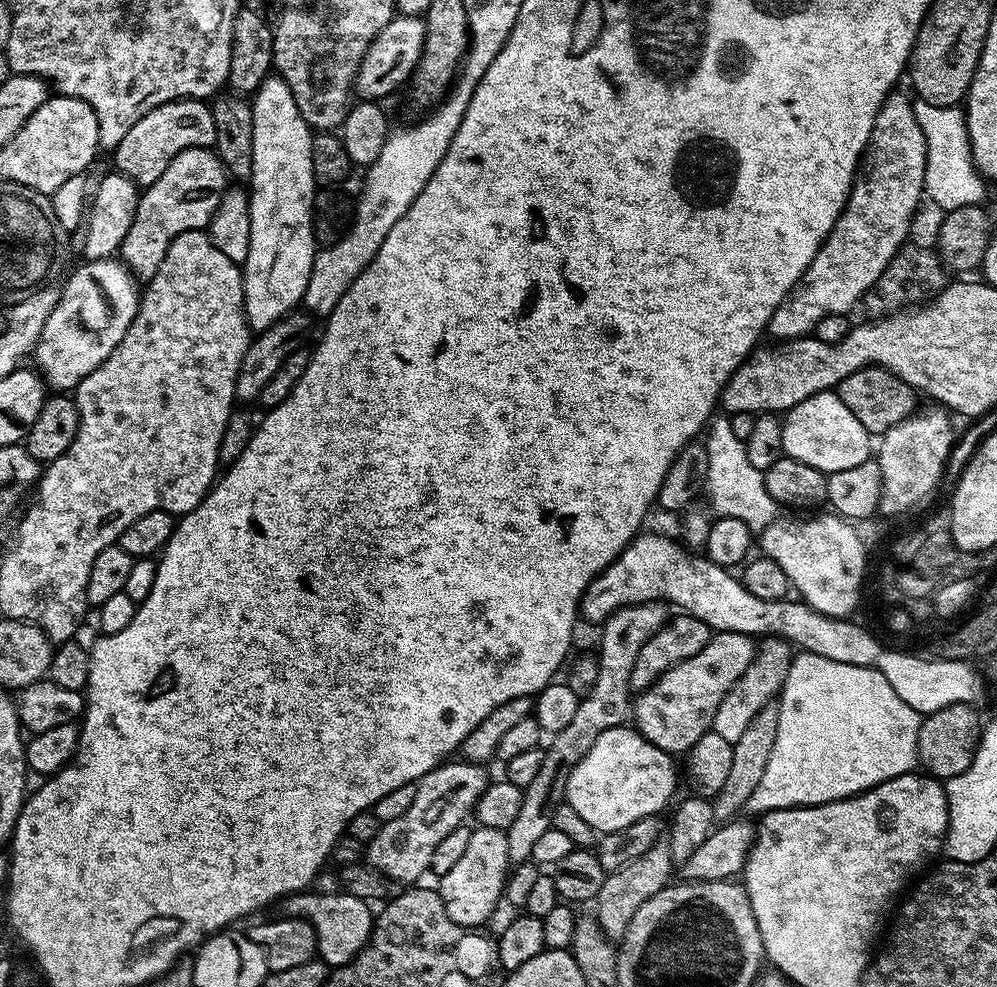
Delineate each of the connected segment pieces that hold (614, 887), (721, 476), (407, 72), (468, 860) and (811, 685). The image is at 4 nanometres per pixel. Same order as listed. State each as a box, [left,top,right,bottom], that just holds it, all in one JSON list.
[[594,842,674,942],[704,413,780,534],[354,15,426,102],[438,827,510,928],[757,650,921,806]]

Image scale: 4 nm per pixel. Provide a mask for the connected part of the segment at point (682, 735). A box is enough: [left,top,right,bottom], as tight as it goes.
[634,632,757,754]

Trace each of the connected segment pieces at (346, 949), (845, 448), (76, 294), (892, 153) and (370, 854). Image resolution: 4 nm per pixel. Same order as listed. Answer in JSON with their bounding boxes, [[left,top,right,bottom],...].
[[282,890,374,970],[782,391,873,474],[34,260,142,390],[766,90,926,342],[366,762,490,886]]

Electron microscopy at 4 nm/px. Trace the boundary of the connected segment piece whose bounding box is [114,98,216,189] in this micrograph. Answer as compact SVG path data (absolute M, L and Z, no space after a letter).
M187 98L171 100L169 104L150 110L150 114L138 118L138 122L130 126L126 138L122 138L122 142L118 142L114 149L114 168L133 180L141 189L145 189L158 182L158 178L162 178L166 166L170 166L170 162L174 162L174 158L182 154L182 150L212 148L215 143L214 118L211 107L205 101Z

